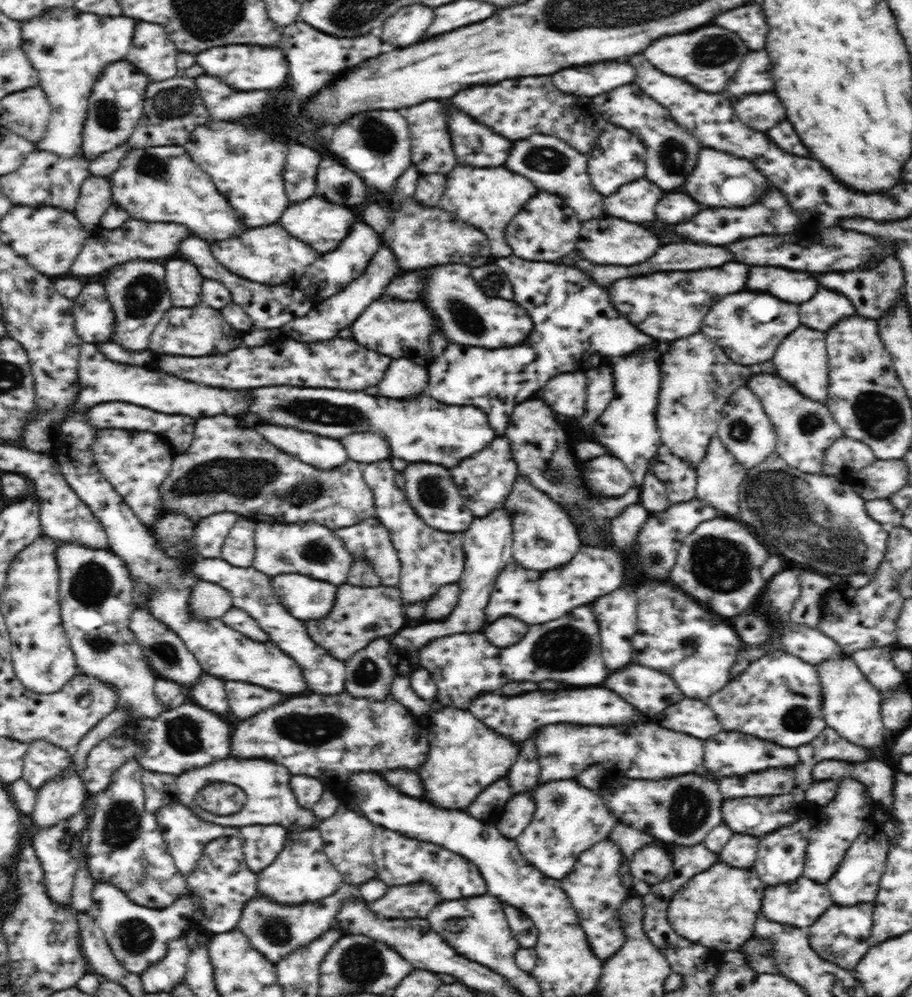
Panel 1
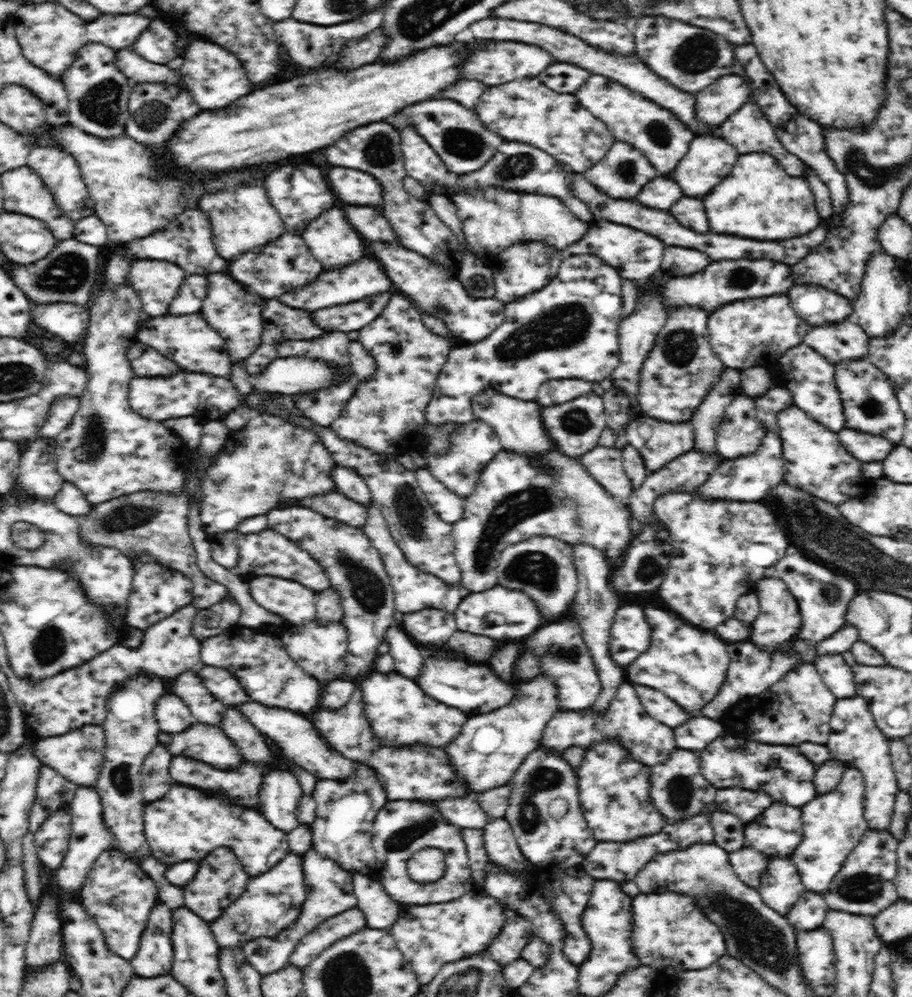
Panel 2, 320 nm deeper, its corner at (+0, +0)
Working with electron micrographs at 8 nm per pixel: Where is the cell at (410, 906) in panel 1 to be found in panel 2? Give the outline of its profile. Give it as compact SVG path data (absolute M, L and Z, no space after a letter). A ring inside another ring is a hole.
M357 907L331 916L300 940L289 956L288 963L303 969L330 945L366 927L364 913Z

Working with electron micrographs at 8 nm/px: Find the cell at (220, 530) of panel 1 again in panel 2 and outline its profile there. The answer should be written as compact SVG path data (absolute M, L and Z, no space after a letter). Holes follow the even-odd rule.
M266 413L252 418L242 430L228 432L222 450L217 454L215 464L211 464L201 480L200 518L204 532L209 535L228 532L237 528L245 518L265 515L275 509L280 502L302 500L308 496L320 496L334 492L332 460L327 448L314 431L288 423L283 418Z

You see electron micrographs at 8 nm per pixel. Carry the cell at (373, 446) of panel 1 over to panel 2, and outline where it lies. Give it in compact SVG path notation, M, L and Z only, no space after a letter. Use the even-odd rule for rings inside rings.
M397 291L382 313L360 330L359 341L376 361L376 370L368 380L359 381L350 402L330 423L330 428L340 439L368 447L378 454L396 456L407 452L428 425L425 410L453 344L428 330L422 323L420 308Z

